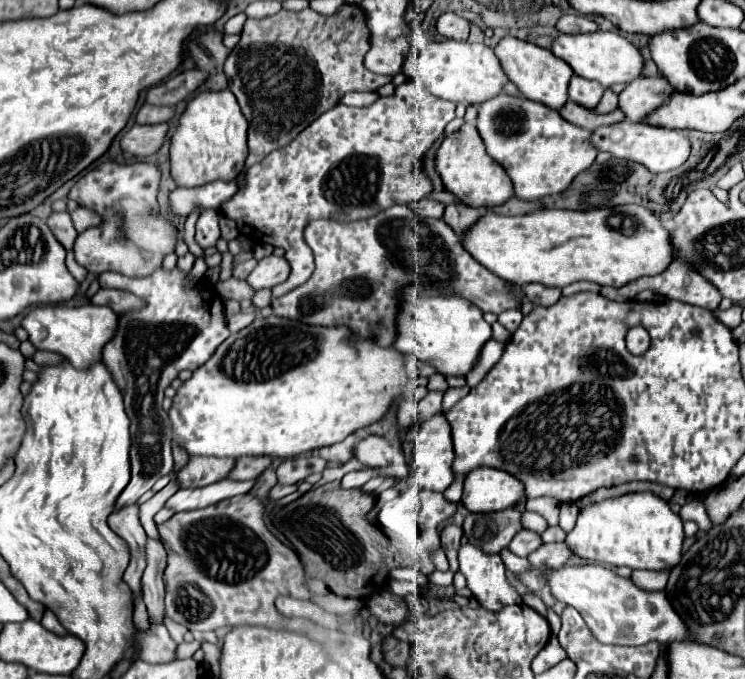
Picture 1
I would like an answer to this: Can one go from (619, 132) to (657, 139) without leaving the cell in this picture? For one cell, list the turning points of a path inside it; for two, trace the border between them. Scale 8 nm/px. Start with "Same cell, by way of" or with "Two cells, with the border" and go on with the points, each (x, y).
Same cell, by way of (618, 131), (636, 128)

